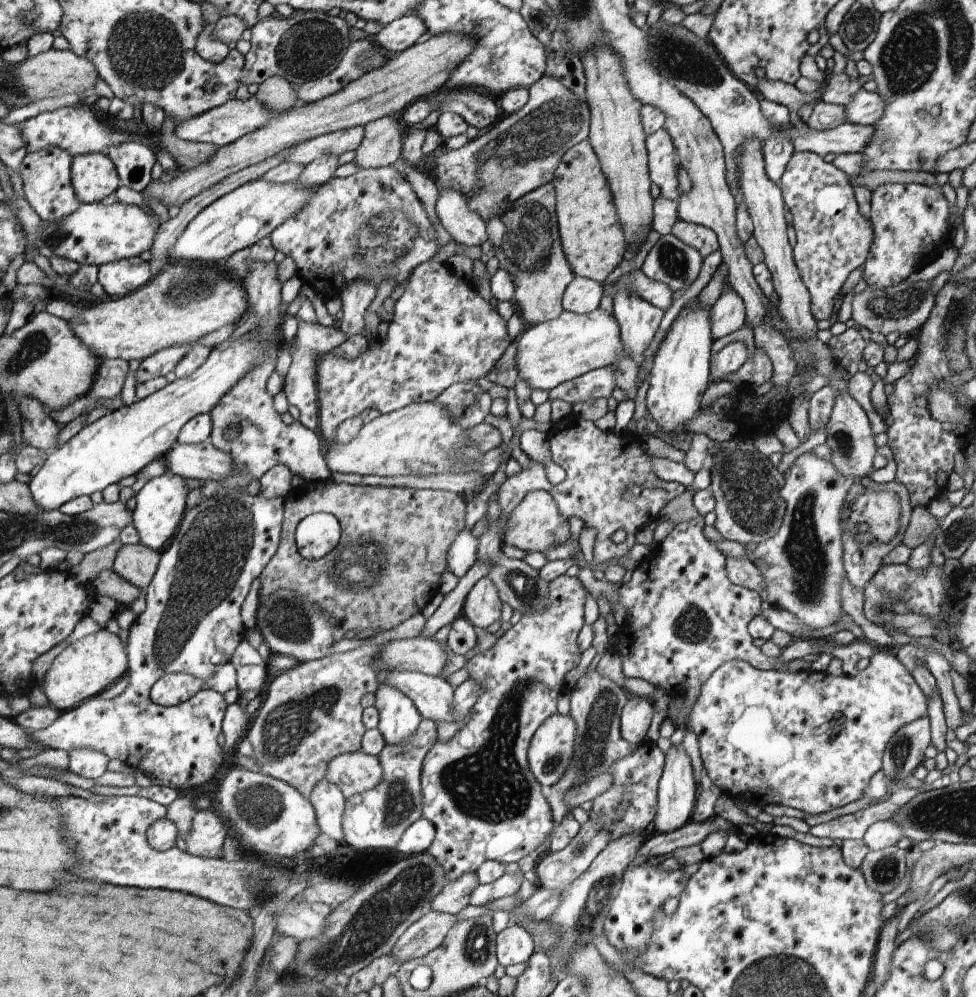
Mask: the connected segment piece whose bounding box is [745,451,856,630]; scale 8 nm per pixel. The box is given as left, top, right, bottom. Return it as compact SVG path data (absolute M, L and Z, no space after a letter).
M811 451L800 454L784 474L787 485L783 487L782 494L787 503L787 510L783 525L774 534L774 538L766 538L760 544L756 542L745 544L746 556L764 576L764 588L760 590L764 602L794 614L804 626L812 630L824 630L836 624L845 612L840 604L842 582L847 578L844 570L844 542L842 542L844 506L848 492L856 480L838 472L831 460L818 458Z

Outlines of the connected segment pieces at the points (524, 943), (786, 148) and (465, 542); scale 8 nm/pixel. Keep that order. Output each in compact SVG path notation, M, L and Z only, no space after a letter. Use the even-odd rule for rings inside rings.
M513 923L500 932L496 950L500 964L505 967L524 964L537 951L531 933Z
M778 132L763 142L763 155L766 159L768 178L778 182L781 180L790 158L794 154L794 144L788 138L788 134L784 134L784 132Z
M464 527L464 530L456 536L456 540L452 542L450 556L448 557L448 570L458 576L464 578L466 573L477 560L476 554L479 551L478 537L472 534L472 531Z

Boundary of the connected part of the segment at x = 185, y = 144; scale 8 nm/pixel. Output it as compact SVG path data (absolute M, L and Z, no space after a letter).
M165 116L159 131L160 142L180 166L187 169L196 168L196 166L204 164L206 160L210 160L218 152L219 148L213 144L180 140L174 134L174 130L174 120L172 117Z

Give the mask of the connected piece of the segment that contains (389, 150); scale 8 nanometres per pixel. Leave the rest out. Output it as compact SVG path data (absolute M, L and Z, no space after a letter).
M392 116L368 122L364 130L364 140L353 161L358 168L387 167L402 157L404 127Z

